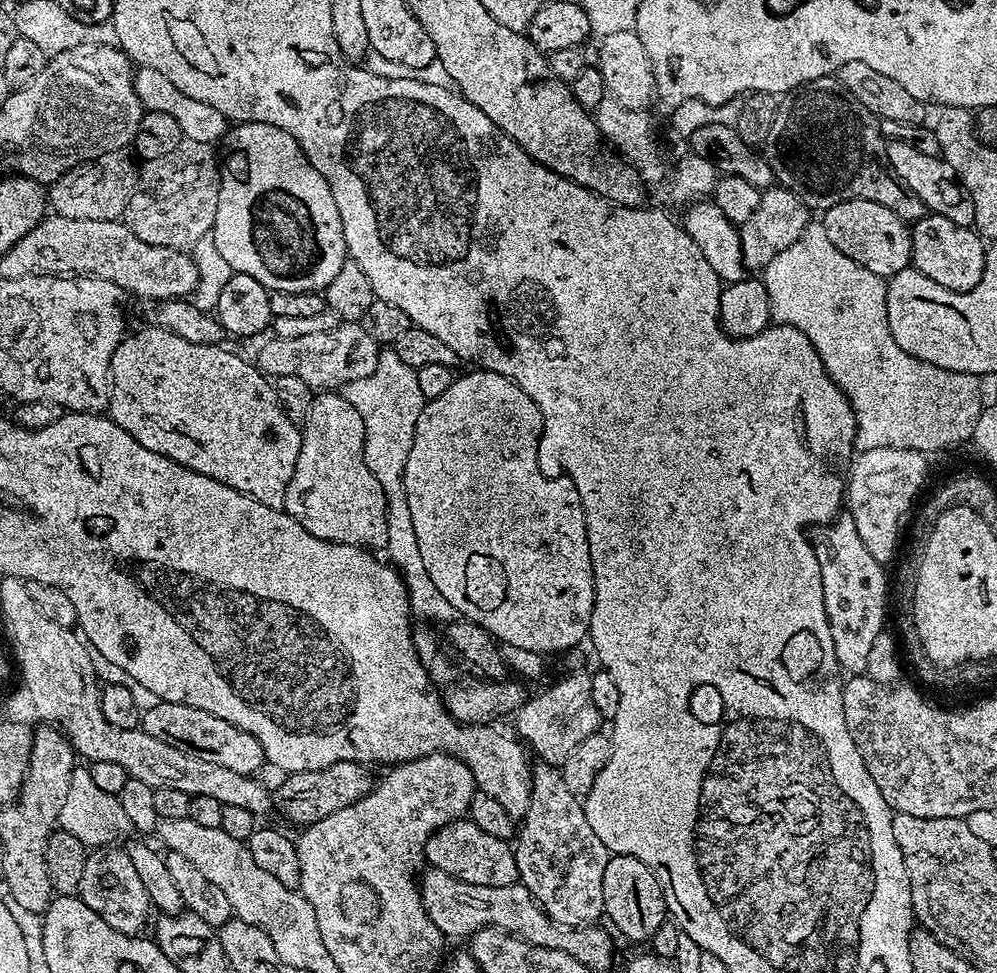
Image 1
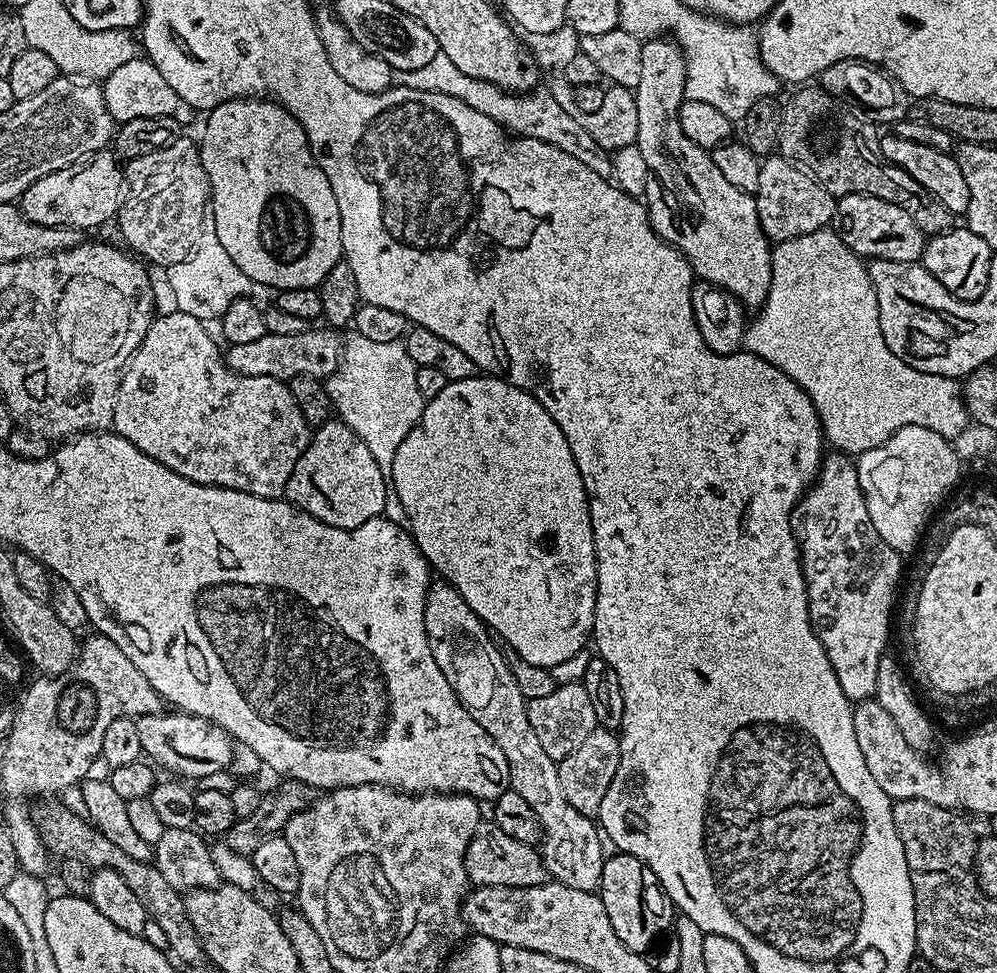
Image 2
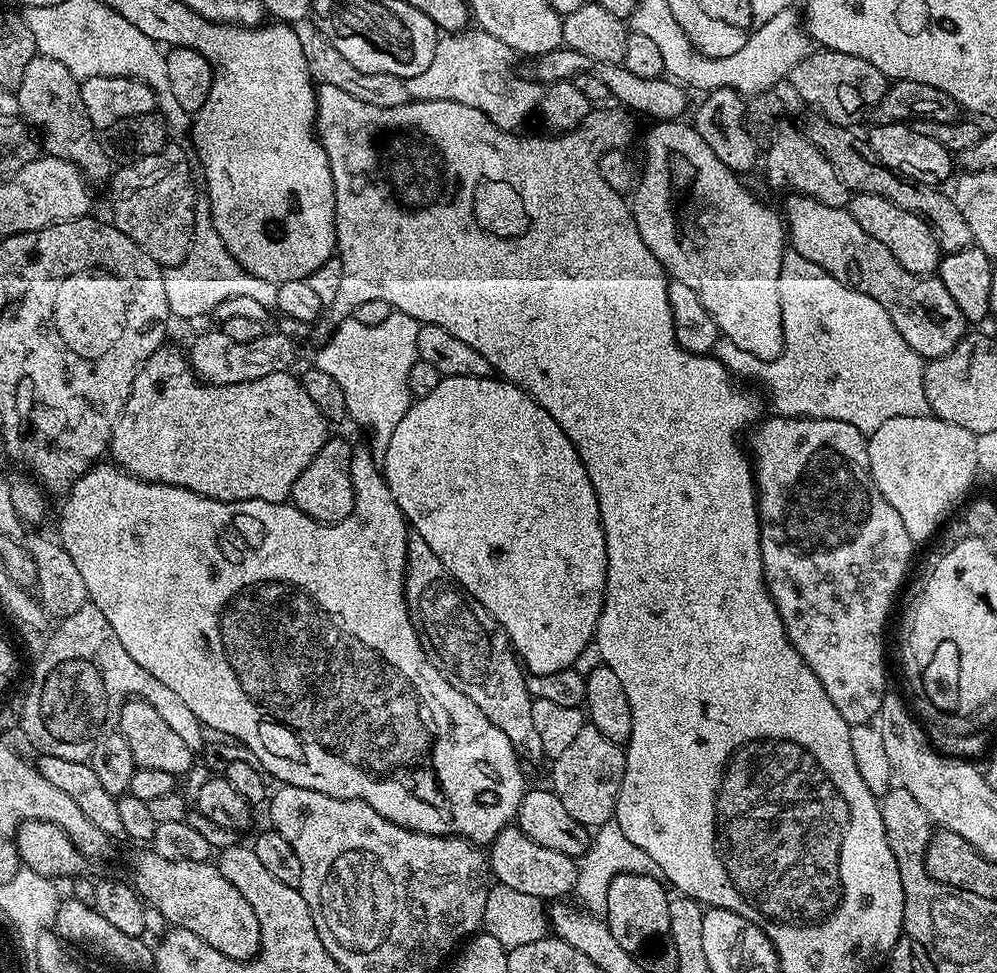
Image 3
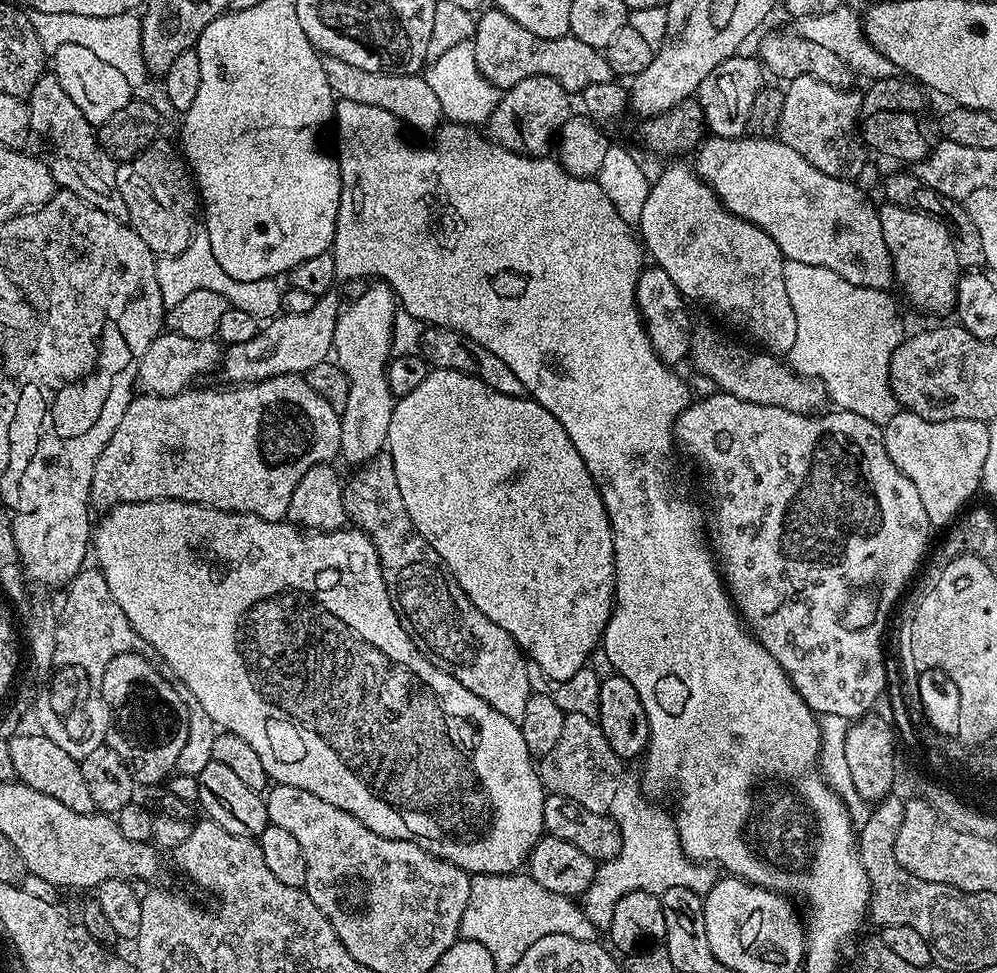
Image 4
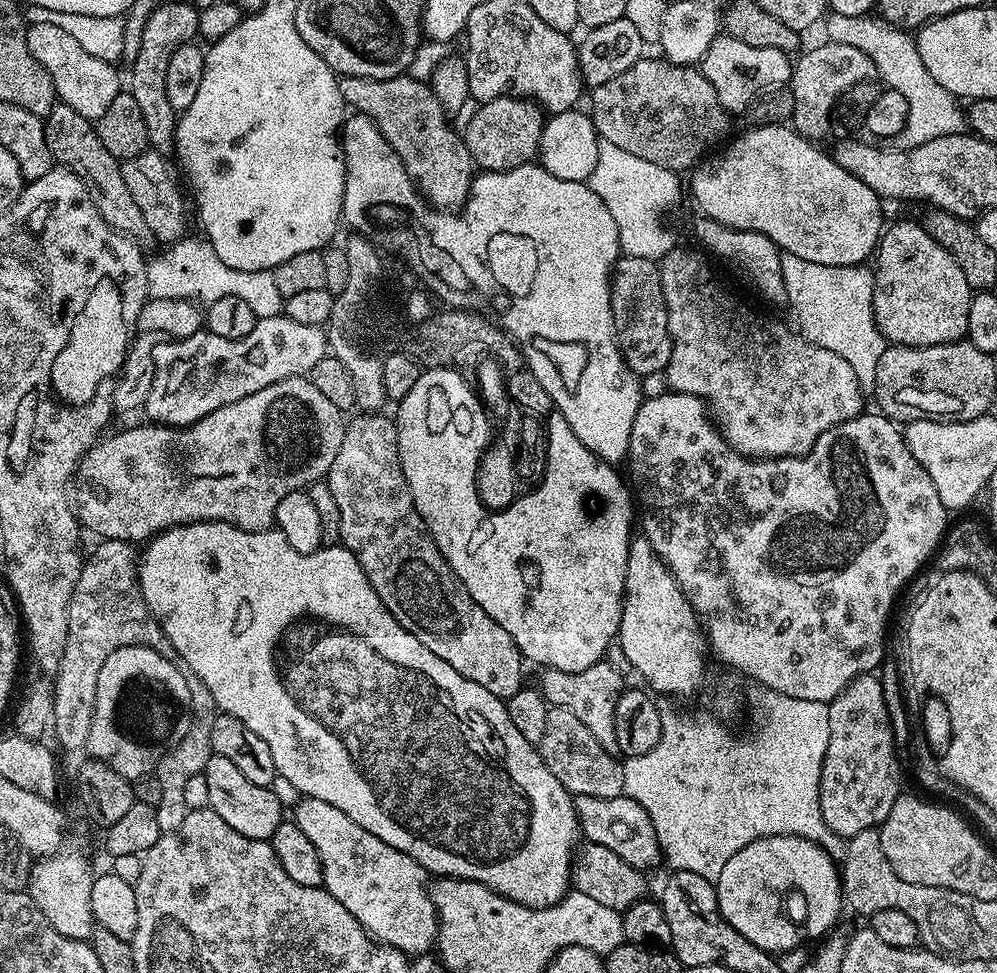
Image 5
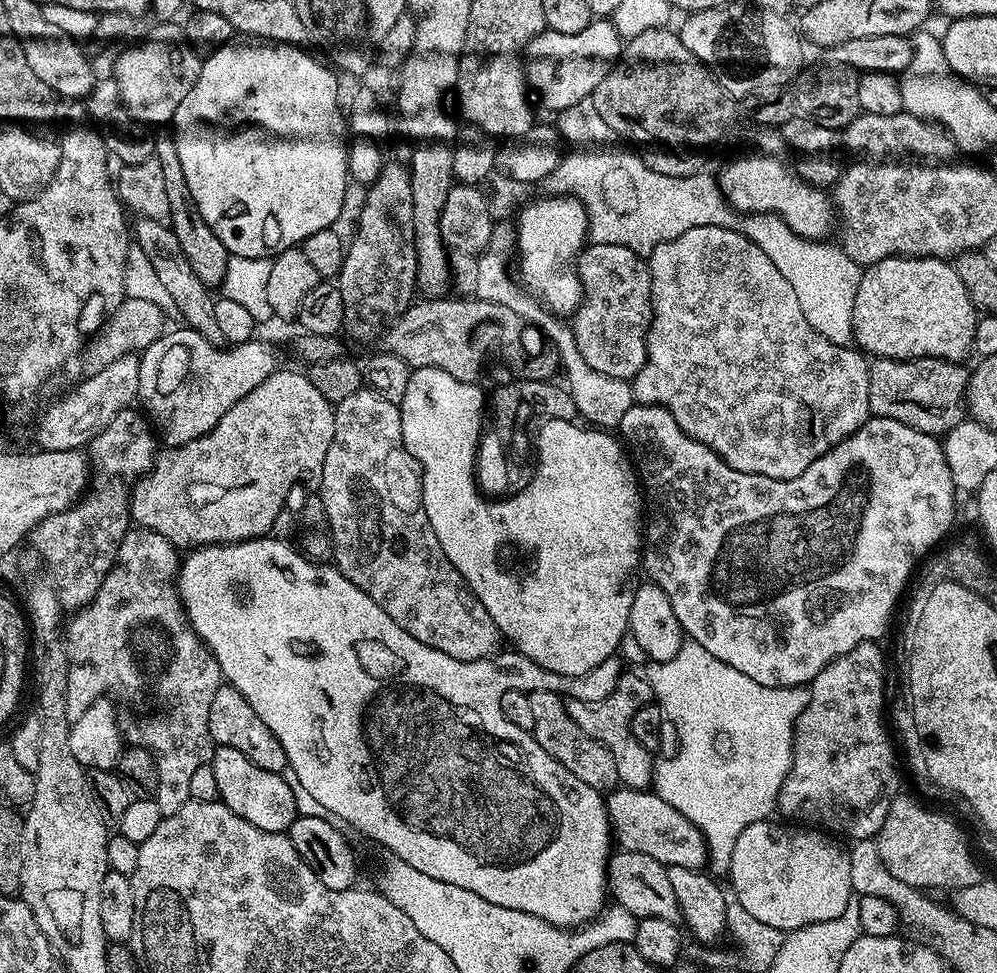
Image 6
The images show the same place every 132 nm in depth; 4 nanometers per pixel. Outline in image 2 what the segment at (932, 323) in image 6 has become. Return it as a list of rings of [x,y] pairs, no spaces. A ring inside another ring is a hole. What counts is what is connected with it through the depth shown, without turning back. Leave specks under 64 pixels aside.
[[[866,194],[841,196],[836,201],[836,213],[831,222],[838,238],[844,245],[861,258],[893,260],[915,264],[923,257],[926,237],[918,222],[894,202],[874,198]]]

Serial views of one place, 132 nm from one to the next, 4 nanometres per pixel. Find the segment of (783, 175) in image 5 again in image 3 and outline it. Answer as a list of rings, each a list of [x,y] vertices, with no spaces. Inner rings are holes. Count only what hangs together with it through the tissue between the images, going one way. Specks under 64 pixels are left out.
[[[799,194],[789,197],[784,208],[782,207],[782,216],[786,221],[786,236],[790,241],[791,251],[802,254],[802,258],[822,266],[822,270],[838,278],[838,282],[874,298],[874,302],[878,302],[882,310],[890,314],[890,322],[898,326],[898,334],[902,334],[902,338],[906,338],[906,342],[918,355],[924,357],[925,361],[945,356],[950,350],[954,350],[954,346],[958,346],[958,342],[966,334],[966,321],[962,310],[954,306],[954,298],[946,294],[946,286],[942,286],[942,282],[935,275],[906,270],[902,262],[898,262],[898,258],[894,258],[894,254],[890,254],[890,250],[886,250],[886,246],[878,242],[878,238],[858,226],[847,207],[826,206],[819,204],[814,198]]]

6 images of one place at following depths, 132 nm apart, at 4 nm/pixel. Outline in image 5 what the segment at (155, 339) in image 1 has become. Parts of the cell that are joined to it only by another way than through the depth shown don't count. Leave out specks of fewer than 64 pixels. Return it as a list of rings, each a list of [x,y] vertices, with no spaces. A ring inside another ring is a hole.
[[[295,376],[282,382],[274,382],[274,386],[258,390],[258,394],[250,394],[238,402],[230,402],[230,406],[222,406],[222,410],[214,410],[214,414],[206,414],[206,418],[185,428],[169,428],[166,424],[155,422],[143,422],[144,424],[138,425],[137,428],[124,428],[117,436],[112,436],[109,440],[101,439],[93,444],[90,451],[80,460],[78,479],[74,484],[74,511],[87,531],[89,528],[90,531],[97,532],[97,537],[106,540],[147,542],[165,528],[175,528],[178,524],[193,524],[199,520],[217,520],[233,524],[242,530],[267,532],[275,525],[276,507],[286,494],[296,489],[307,489],[308,485],[323,481],[327,477],[330,466],[338,454],[338,446],[342,446],[344,437],[346,420],[340,416],[343,416],[341,408],[328,401],[307,378]]]

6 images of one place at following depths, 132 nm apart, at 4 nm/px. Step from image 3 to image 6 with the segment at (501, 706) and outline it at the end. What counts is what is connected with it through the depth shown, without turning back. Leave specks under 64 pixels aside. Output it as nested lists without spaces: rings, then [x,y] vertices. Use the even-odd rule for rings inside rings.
[[[361,386],[350,398],[335,405],[335,410],[334,442],[330,442],[330,450],[326,450],[326,462],[318,477],[318,495],[324,503],[335,567],[350,578],[358,590],[374,598],[374,602],[378,602],[402,630],[418,638],[418,642],[459,660],[481,660],[493,655],[502,644],[500,631],[494,626],[494,618],[486,614],[486,606],[478,602],[462,574],[458,574],[442,546],[438,546],[423,506],[422,473],[416,459],[404,448],[399,407]]]

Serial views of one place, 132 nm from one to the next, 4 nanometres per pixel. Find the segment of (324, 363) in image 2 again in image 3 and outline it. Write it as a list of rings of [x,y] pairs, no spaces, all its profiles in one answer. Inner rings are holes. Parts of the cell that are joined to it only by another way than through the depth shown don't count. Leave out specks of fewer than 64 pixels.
[[[216,330],[198,337],[186,355],[199,379],[218,386],[230,386],[254,382],[258,378],[266,378],[266,374],[289,371],[296,360],[296,344],[290,337],[272,330],[254,338],[254,342],[234,342],[234,338],[226,338],[224,331]]]

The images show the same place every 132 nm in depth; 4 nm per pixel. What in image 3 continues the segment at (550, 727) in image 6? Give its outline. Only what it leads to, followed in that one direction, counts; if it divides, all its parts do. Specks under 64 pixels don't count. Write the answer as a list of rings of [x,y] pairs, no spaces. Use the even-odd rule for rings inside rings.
[[[586,726],[578,730],[569,748],[551,761],[552,791],[562,806],[566,806],[566,814],[589,830],[601,828],[615,817],[618,790],[624,777],[624,753],[625,749],[621,745],[598,734],[596,728]]]

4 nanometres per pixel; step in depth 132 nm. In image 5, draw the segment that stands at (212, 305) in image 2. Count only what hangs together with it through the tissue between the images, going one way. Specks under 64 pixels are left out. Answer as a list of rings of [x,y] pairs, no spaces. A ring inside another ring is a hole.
[[[185,235],[175,244],[165,247],[161,256],[147,261],[146,286],[151,298],[182,298],[195,300],[207,306],[218,302],[218,298],[242,298],[250,305],[250,310],[258,318],[270,318],[281,315],[285,297],[278,294],[278,285],[271,272],[247,272],[246,270],[230,270],[218,254],[214,254],[214,246],[199,235]]]

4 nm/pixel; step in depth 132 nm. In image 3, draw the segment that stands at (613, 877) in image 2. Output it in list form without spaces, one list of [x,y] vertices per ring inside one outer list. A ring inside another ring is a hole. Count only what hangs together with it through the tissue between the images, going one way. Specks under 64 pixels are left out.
[[[627,872],[613,878],[606,894],[603,915],[606,917],[610,934],[614,934],[614,942],[618,942],[622,950],[639,953],[639,948],[647,940],[660,935],[663,937],[667,933],[670,926],[670,892],[667,891],[669,892],[669,889],[652,874]]]

